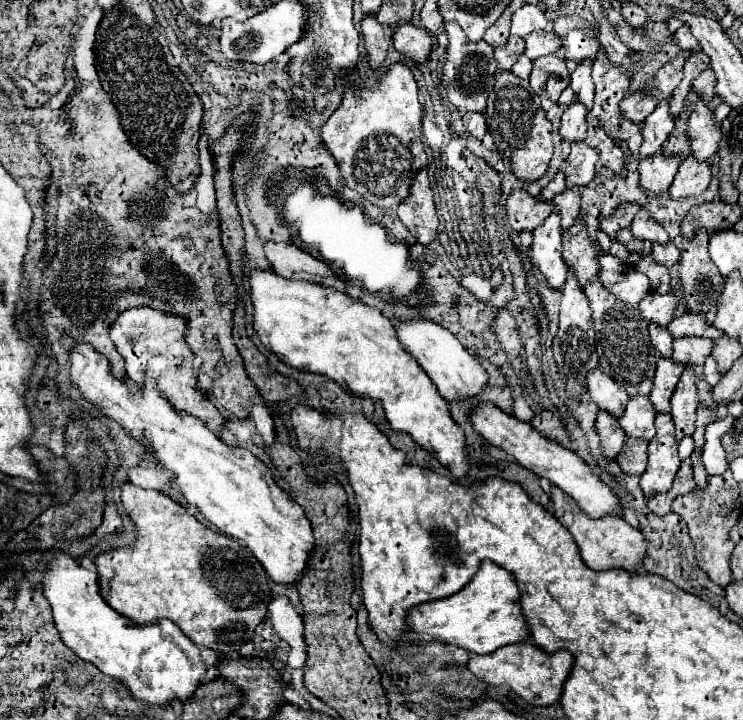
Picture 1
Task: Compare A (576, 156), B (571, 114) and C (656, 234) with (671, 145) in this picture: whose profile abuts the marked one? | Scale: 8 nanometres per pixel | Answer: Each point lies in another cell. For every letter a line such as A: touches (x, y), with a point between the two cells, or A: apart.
A: apart
B: apart
C: apart

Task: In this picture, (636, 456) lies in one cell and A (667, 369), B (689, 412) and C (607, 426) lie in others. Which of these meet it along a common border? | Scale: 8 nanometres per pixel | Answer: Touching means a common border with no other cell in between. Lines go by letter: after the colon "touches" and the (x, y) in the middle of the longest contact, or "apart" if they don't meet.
A: apart
B: apart
C: touches (622, 448)

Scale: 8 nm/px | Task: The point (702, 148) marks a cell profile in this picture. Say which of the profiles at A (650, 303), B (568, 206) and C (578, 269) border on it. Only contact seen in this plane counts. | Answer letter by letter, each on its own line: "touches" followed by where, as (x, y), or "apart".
A: apart
B: apart
C: apart

